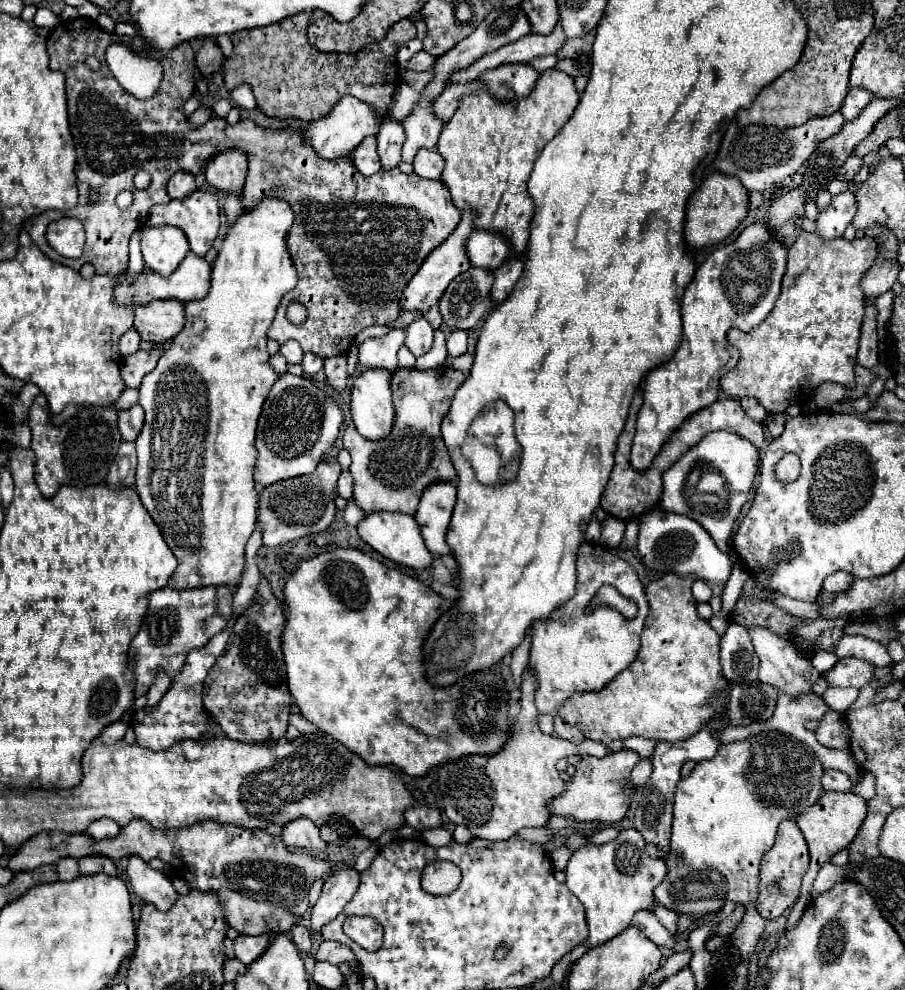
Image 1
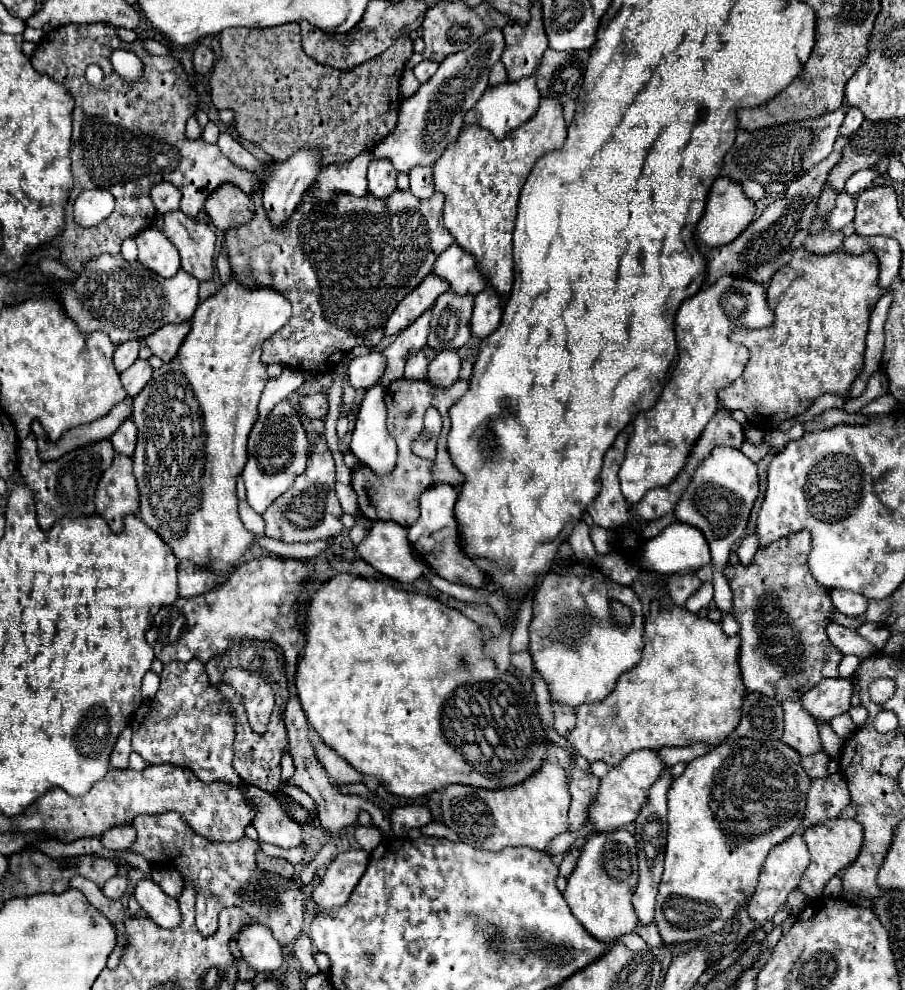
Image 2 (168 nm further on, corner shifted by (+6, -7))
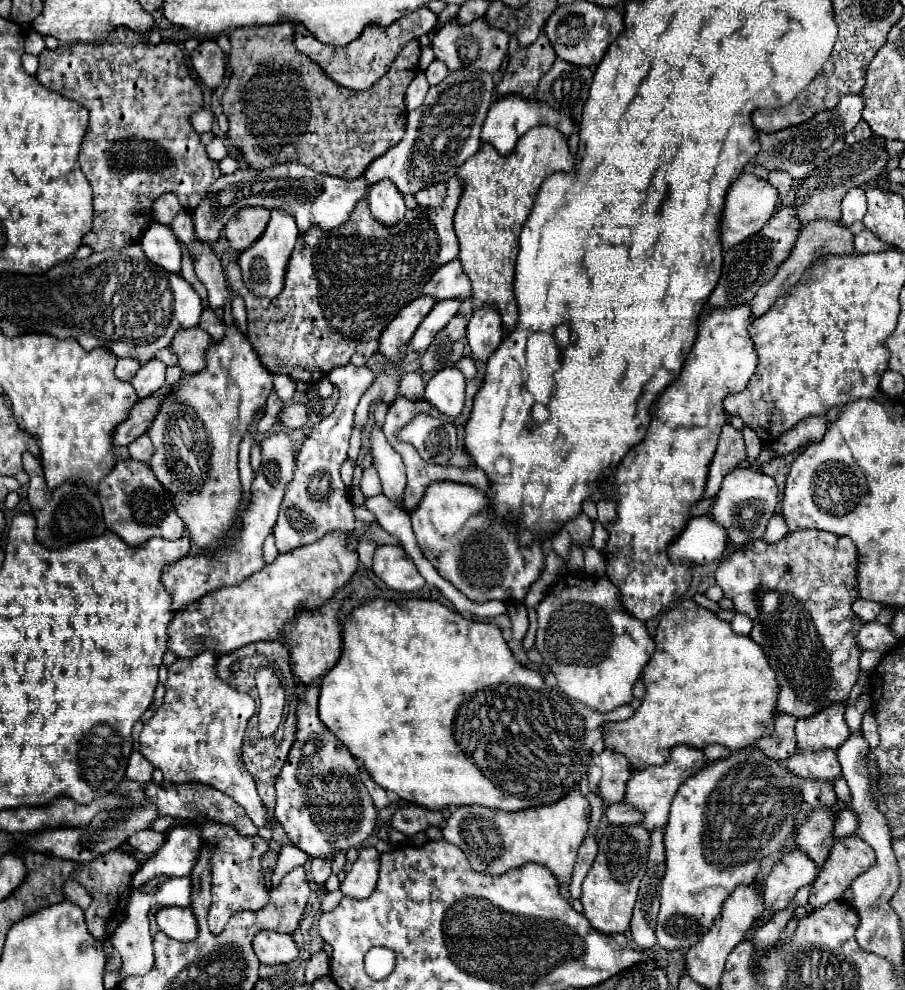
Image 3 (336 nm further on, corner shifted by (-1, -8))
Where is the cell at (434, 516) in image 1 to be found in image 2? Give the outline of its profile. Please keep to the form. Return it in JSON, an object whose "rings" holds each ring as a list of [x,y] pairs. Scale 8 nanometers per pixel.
{"rings":[[[435,483],[433,487],[429,487],[429,491],[425,491],[425,495],[421,495],[421,517],[417,519],[417,523],[413,523],[407,531],[409,543],[415,549],[415,553],[421,557],[423,563],[429,565],[429,569],[433,573],[437,573],[439,577],[451,581],[451,583],[461,583],[467,585],[471,589],[487,589],[491,585],[489,575],[485,575],[475,563],[473,559],[463,551],[461,545],[461,537],[459,537],[459,527],[457,527],[457,519],[455,519],[455,501],[457,501],[459,493],[455,487],[447,485],[447,483]]]}

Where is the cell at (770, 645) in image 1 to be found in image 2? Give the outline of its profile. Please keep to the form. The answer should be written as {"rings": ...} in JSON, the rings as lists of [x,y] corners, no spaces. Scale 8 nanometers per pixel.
{"rings":[[[789,701],[783,703],[785,711],[785,733],[783,733],[783,743],[795,749],[801,757],[809,757],[821,751],[821,739],[817,725],[805,711],[801,711],[799,701]]]}

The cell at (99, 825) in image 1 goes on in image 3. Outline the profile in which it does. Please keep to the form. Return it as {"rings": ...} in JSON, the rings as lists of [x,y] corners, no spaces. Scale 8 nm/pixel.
{"rings":[[[146,828],[146,830],[140,830],[140,832],[132,834],[132,836],[128,838],[128,844],[130,844],[134,850],[138,850],[138,852],[152,854],[152,852],[156,852],[156,850],[164,844],[164,840],[166,840],[164,834],[154,832],[152,828]]]}

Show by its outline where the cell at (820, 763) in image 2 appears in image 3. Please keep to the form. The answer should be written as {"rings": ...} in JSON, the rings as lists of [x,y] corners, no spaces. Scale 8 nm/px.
{"rings":[[[804,780],[802,796],[810,806],[830,806],[836,800],[834,786],[828,784],[828,780]]]}

